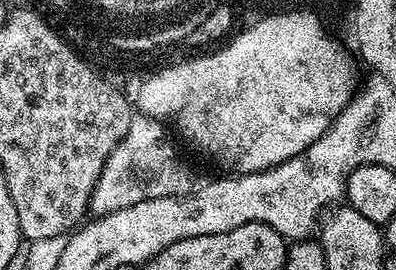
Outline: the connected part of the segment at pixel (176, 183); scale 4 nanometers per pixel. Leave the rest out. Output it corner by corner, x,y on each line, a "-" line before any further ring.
144,114
134,115
127,134
109,155
103,174
89,200
89,212
94,217
135,206
135,202
180,196
190,191
189,168
181,161
176,146
169,141
165,131
167,128
162,121

